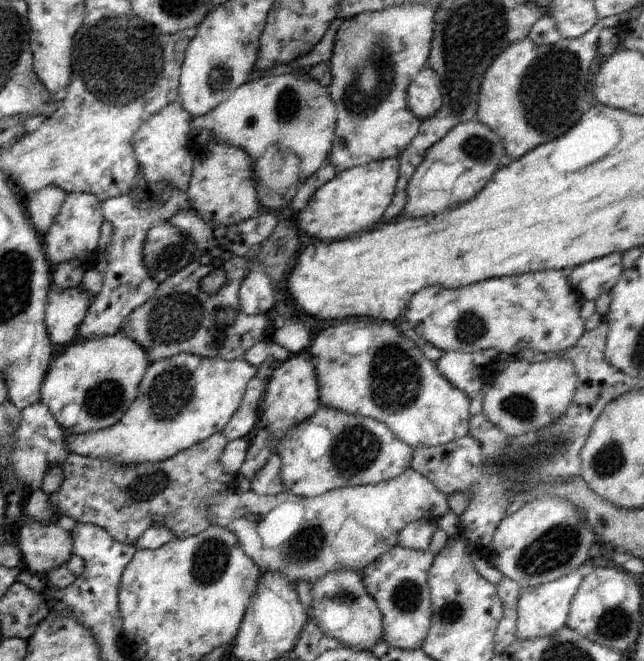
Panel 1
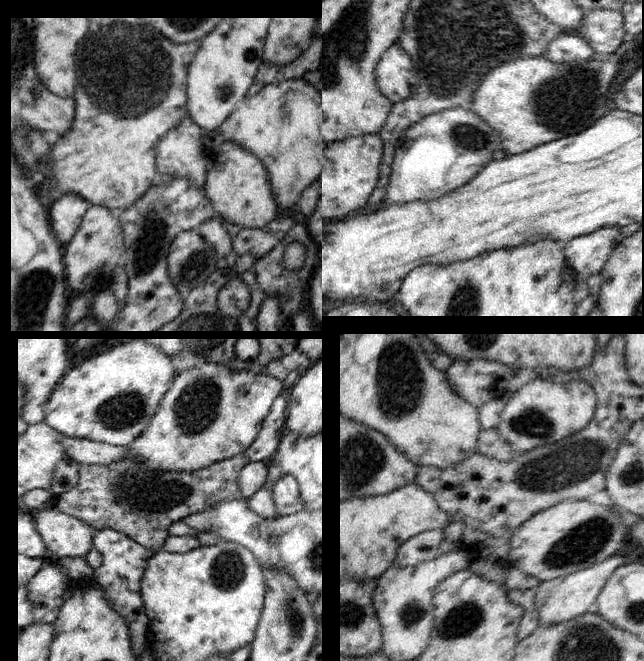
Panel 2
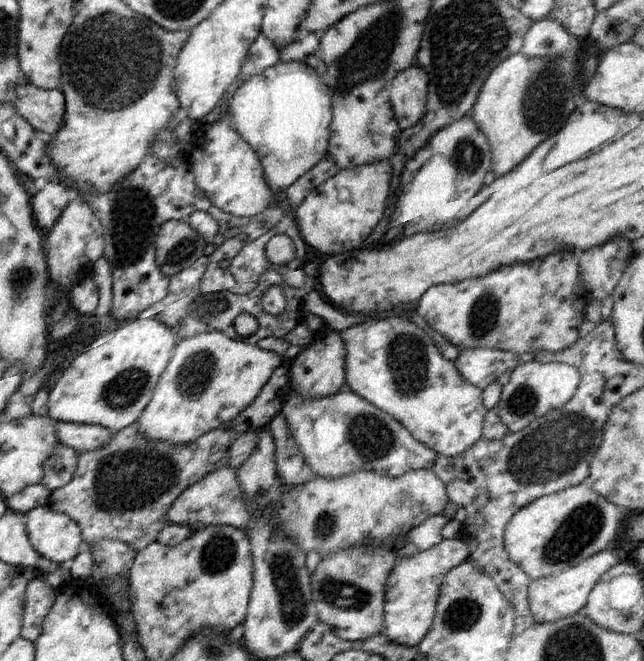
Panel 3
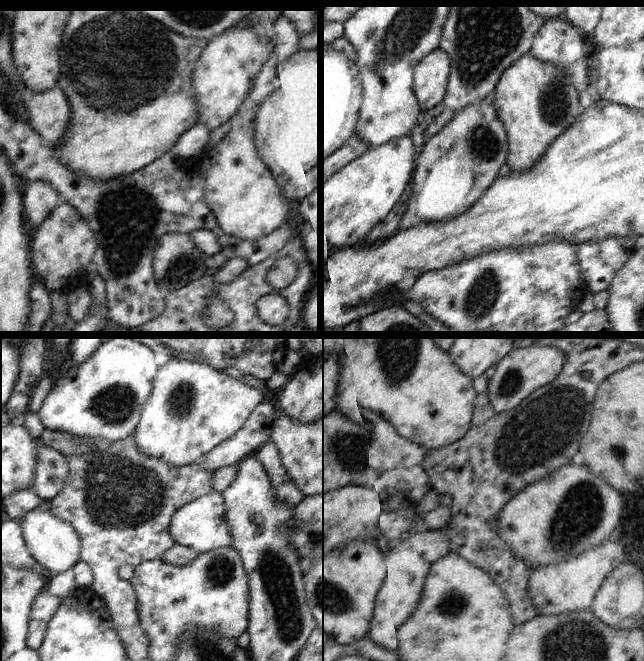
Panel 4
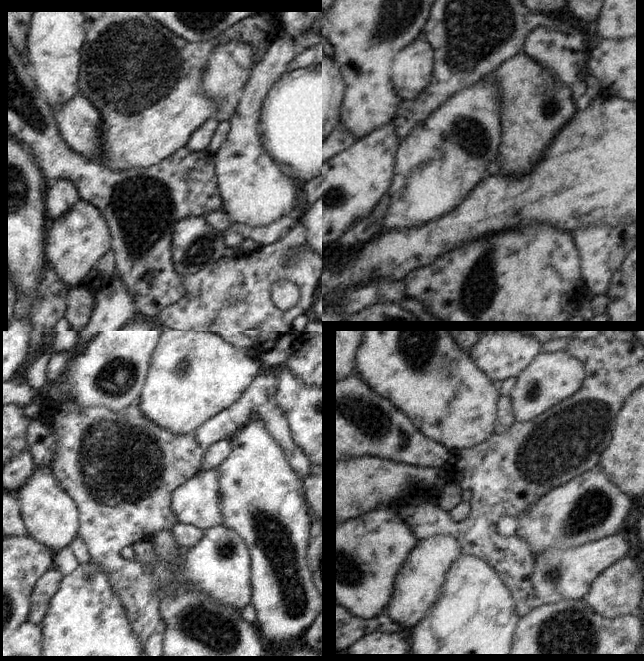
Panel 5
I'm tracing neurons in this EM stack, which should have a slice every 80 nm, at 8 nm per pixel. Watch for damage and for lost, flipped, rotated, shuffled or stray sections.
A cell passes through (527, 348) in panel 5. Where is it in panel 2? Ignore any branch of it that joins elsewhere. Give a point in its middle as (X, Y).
(476, 381)

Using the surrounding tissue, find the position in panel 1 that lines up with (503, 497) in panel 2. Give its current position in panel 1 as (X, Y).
(490, 484)

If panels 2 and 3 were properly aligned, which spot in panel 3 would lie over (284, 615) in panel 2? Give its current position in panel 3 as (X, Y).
(277, 597)

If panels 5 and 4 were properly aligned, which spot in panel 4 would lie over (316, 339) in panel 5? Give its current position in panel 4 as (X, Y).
(317, 368)

